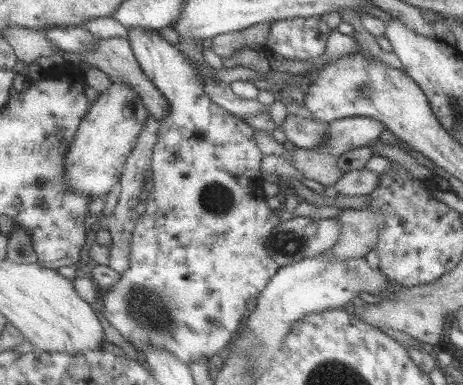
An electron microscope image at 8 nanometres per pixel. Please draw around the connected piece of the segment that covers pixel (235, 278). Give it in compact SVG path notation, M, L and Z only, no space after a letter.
M152 28L128 29L130 29L128 39L130 39L130 44L132 45L132 49L134 49L136 58L140 61L143 71L148 75L150 80L154 82L158 90L162 92L162 95L170 101L170 111L168 117L161 121L159 142L153 153L153 192L148 196L146 212L139 217L134 239L132 239L133 265L130 265L128 271L122 273L122 279L114 287L109 289L105 297L102 298L102 307L104 308L103 316L134 346L141 357L148 352L150 346L156 346L156 348L162 348L162 350L172 352L174 356L178 356L177 358L182 360L186 365L192 365L203 359L208 359L208 356L212 359L214 354L222 358L228 353L228 344L232 342L232 338L240 330L244 318L251 315L250 309L248 310L250 300L256 300L281 268L280 264L273 259L269 248L266 246L266 239L277 229L282 223L282 220L279 214L274 214L272 212L273 209L268 206L268 202L266 202L267 197L264 194L264 188L262 188L264 186L262 166L265 155L261 152L261 148L258 147L253 127L248 122L244 122L242 118L238 118L234 114L222 109L222 106L219 106L206 95L203 86L204 79L200 72L194 70L192 64L184 58L185 54L179 45L170 44L168 40L165 40L158 34L158 30L152 30Z

